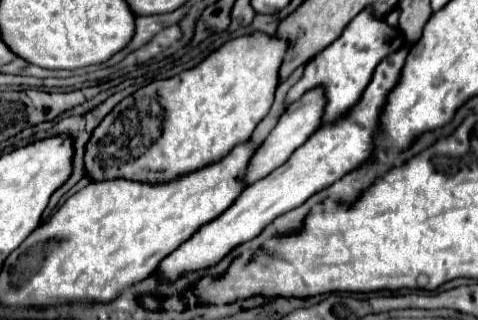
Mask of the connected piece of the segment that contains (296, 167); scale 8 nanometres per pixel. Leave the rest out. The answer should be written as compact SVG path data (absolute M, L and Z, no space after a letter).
M402 48L402 50L386 56L376 66L374 76L372 76L368 88L364 90L364 96L350 110L350 114L346 114L336 124L316 130L310 136L310 140L304 142L300 148L296 148L296 152L292 152L292 156L280 168L276 168L266 178L254 182L252 186L248 186L232 202L232 206L228 210L224 210L216 220L204 224L198 232L192 234L192 238L188 238L172 254L168 254L156 268L156 274L160 276L160 280L176 282L178 278L182 278L188 272L198 272L198 270L216 266L230 250L256 238L274 218L298 208L312 194L332 186L336 180L340 180L348 172L356 170L372 152L372 136L378 126L378 114L380 114L382 106L386 104L388 92L396 86L396 82L400 78L400 70L404 66L406 54L408 54L408 48Z

